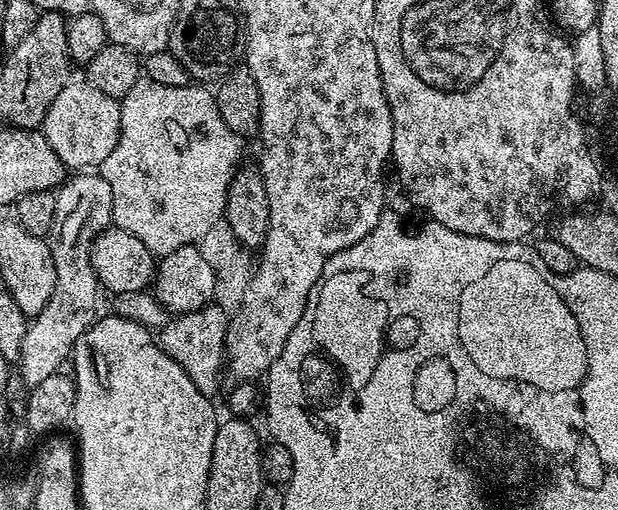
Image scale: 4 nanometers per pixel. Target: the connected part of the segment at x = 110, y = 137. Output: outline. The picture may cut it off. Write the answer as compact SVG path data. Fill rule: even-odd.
M72 81L55 96L41 125L41 132L66 169L89 170L109 156L120 139L120 108L118 99L106 96L91 83Z

